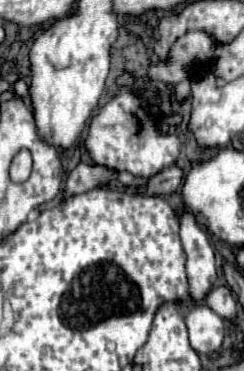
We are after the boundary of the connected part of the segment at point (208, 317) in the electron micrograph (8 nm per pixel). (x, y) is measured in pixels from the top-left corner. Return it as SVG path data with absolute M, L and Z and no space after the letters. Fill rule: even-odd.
M193 305L185 321L191 347L197 353L213 353L221 349L221 343L225 339L225 321L207 305Z

